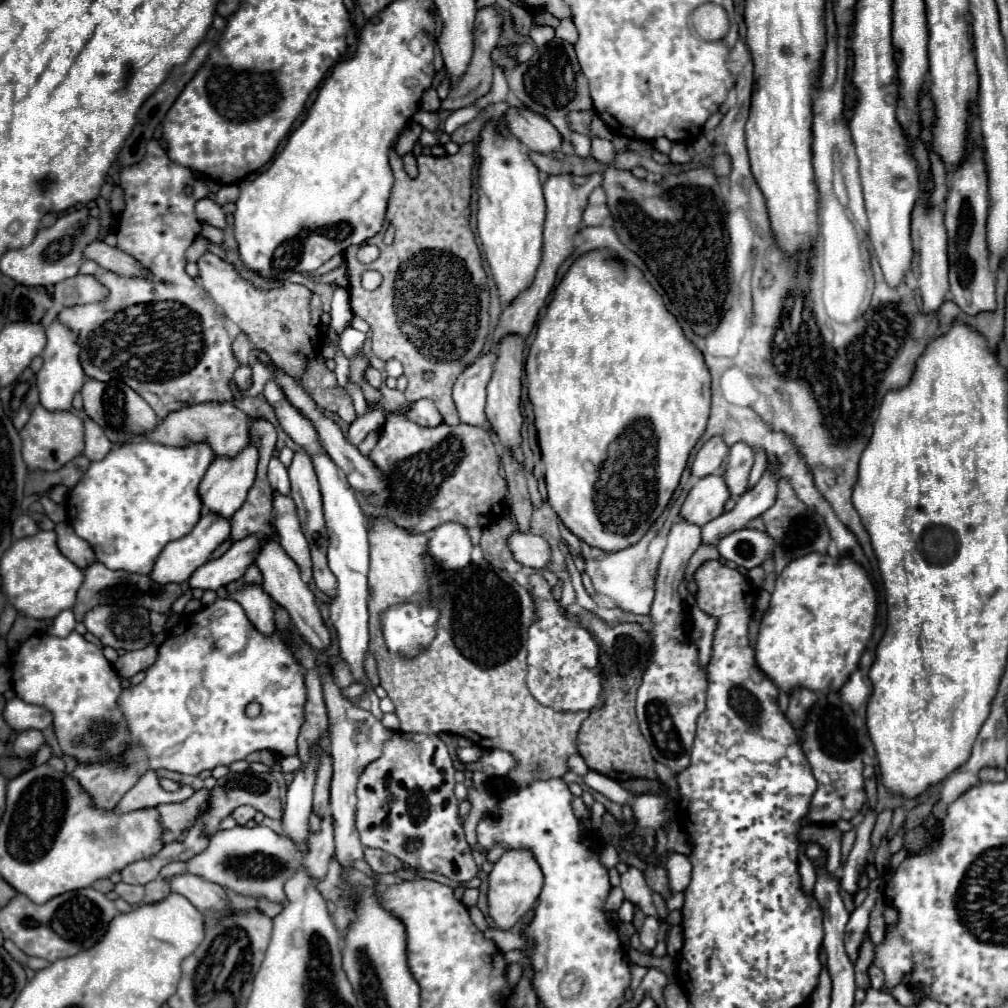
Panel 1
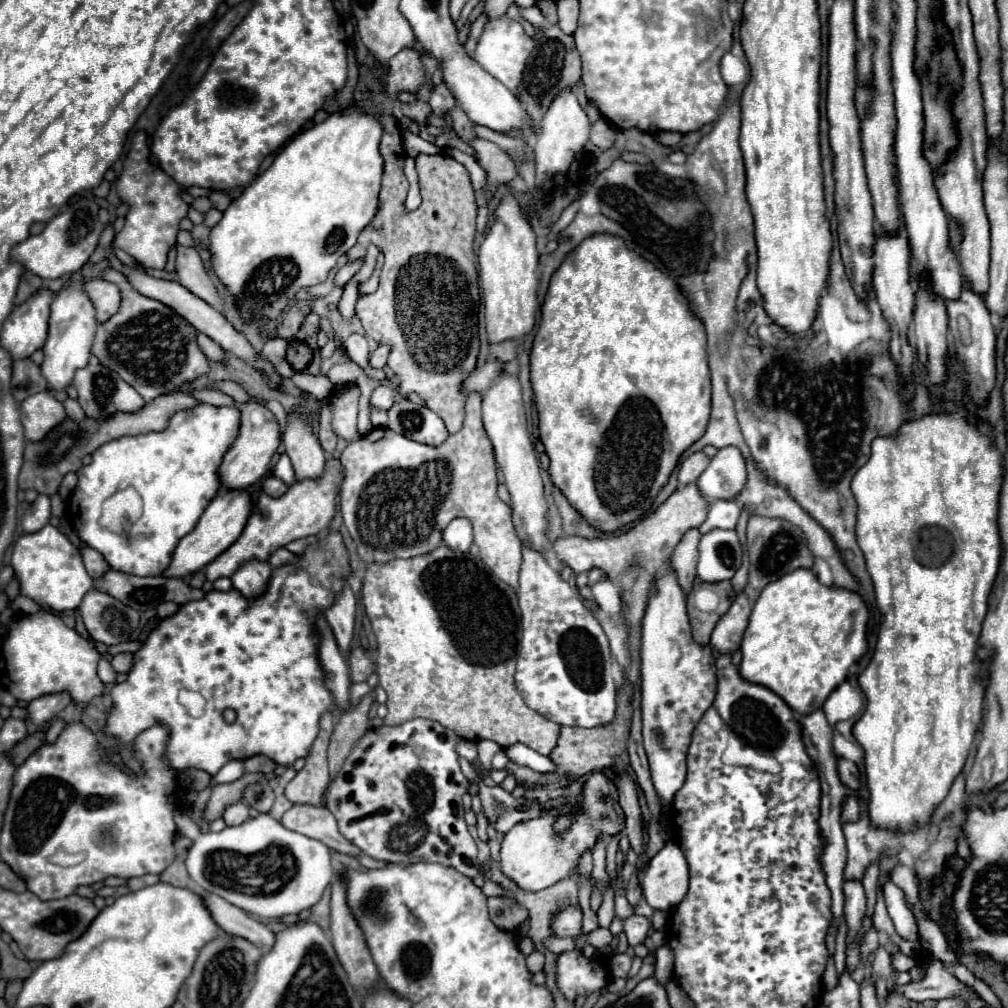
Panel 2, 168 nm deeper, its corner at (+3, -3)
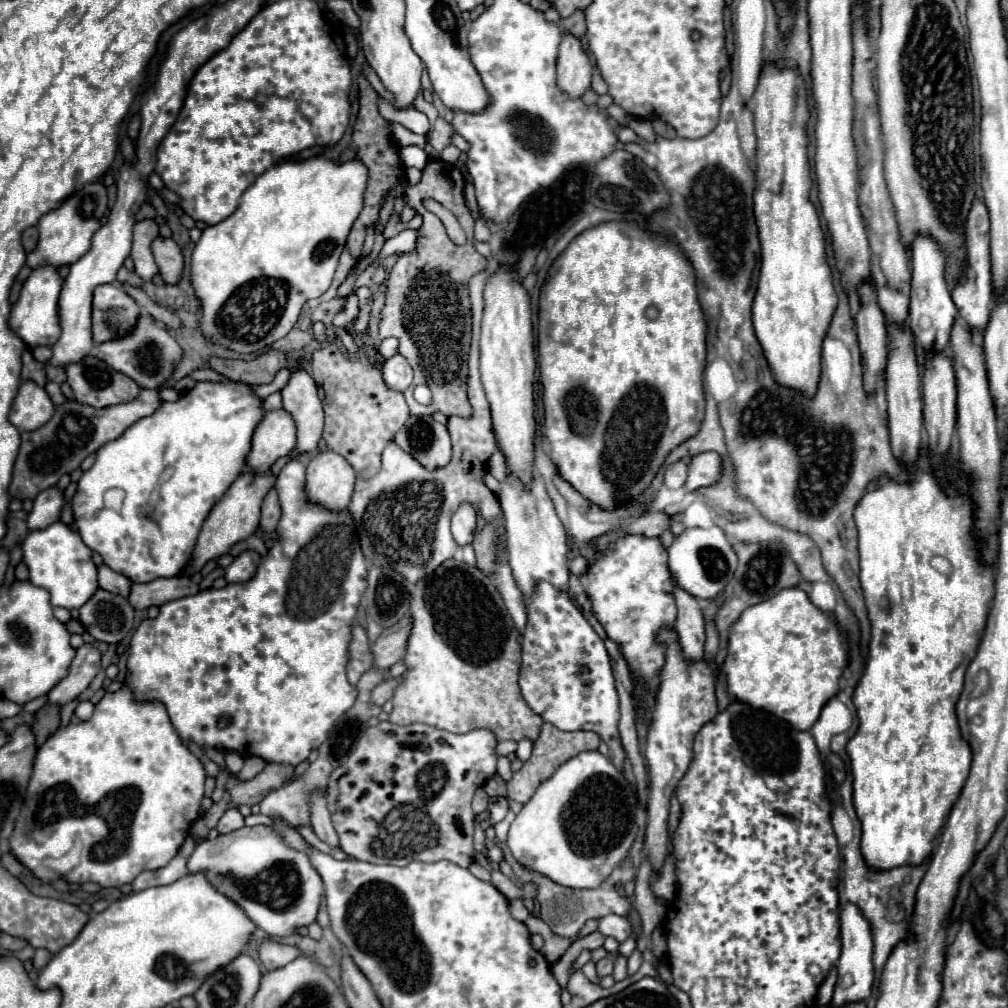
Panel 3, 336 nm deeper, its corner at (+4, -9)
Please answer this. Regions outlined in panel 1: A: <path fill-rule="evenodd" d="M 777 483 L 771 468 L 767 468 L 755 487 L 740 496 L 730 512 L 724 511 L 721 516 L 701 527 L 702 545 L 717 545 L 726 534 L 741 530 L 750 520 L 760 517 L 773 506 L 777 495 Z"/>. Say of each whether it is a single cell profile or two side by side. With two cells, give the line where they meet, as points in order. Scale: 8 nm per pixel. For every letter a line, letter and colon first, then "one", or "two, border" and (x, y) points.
A: one

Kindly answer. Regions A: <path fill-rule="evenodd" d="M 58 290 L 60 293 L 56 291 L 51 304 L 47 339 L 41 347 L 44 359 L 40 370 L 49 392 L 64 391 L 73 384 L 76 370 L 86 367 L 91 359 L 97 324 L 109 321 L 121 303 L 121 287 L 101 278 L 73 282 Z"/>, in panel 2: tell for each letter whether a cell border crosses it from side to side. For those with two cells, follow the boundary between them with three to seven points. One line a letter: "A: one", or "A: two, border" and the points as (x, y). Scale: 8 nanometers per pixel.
A: two, border (81, 281), (81, 289), (89, 298), (97, 323)

